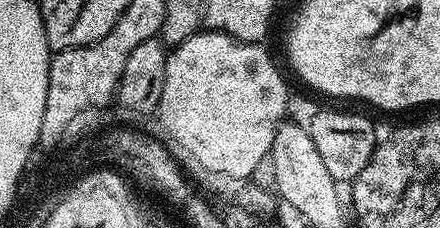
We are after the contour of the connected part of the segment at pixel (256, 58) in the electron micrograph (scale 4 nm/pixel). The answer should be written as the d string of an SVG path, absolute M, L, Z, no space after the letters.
M202 30L196 32L191 38L187 38L182 44L176 45L169 52L167 58L167 70L165 71L165 81L163 82L163 94L161 102L157 105L156 115L161 115L159 120L160 127L173 132L177 140L180 140L183 146L183 153L188 154L200 166L208 166L211 169L220 169L220 172L233 173L233 176L243 176L246 172L258 171L261 163L265 164L267 157L272 150L272 144L282 127L281 119L285 116L285 111L289 108L289 88L285 85L285 76L277 69L275 61L269 57L269 52L265 49L264 43L258 42L248 44L245 40L237 40L229 33L220 30Z

